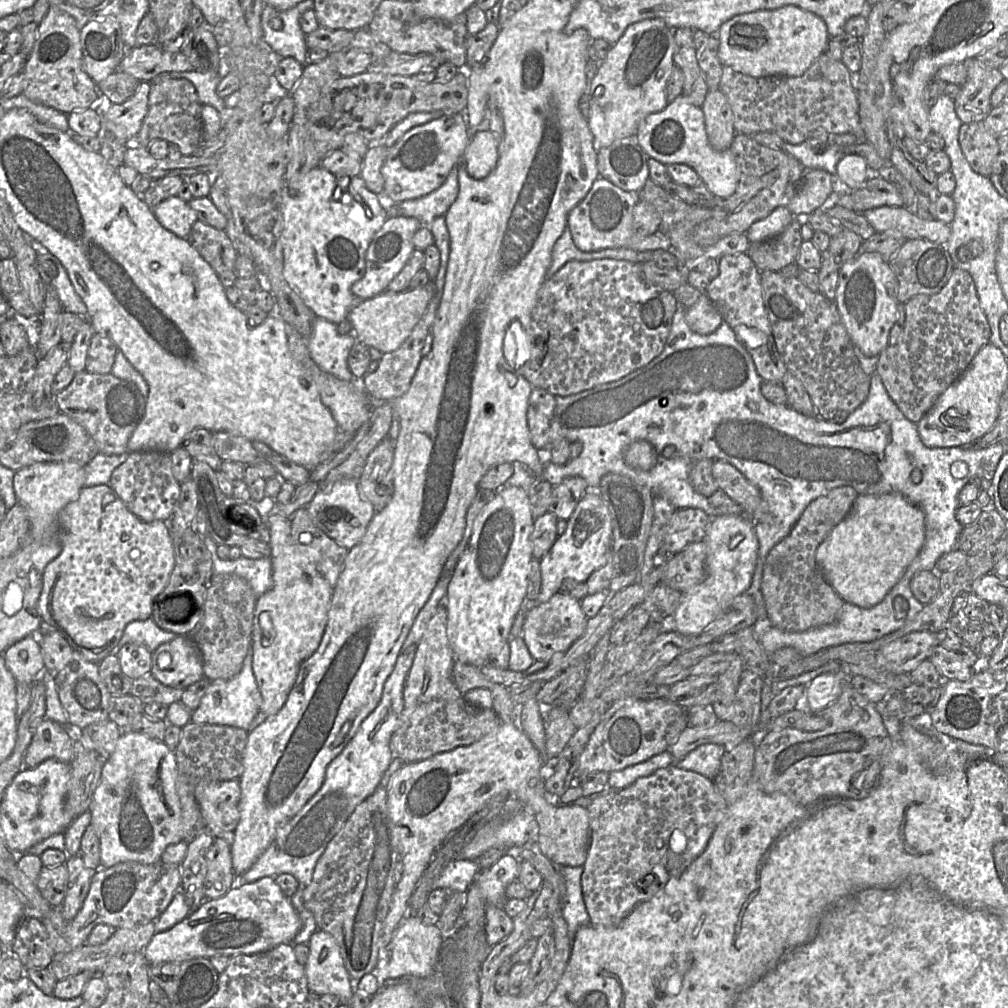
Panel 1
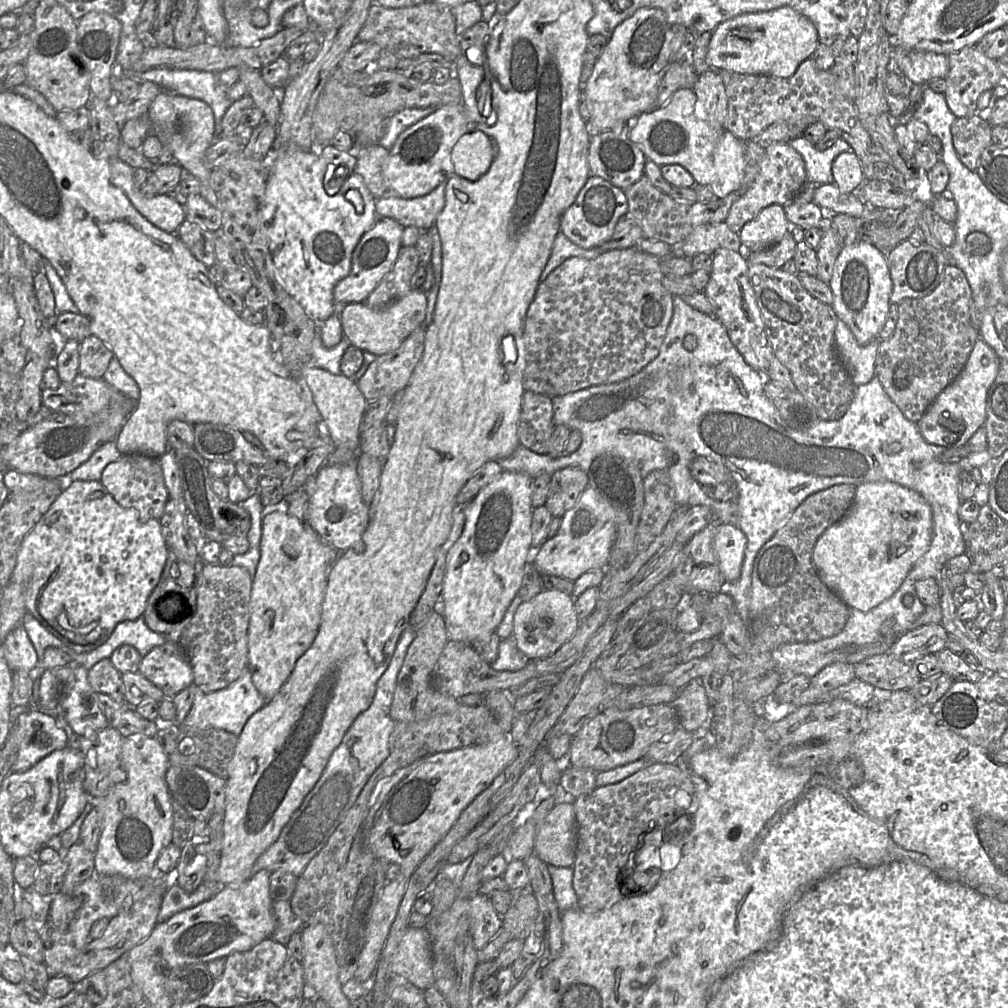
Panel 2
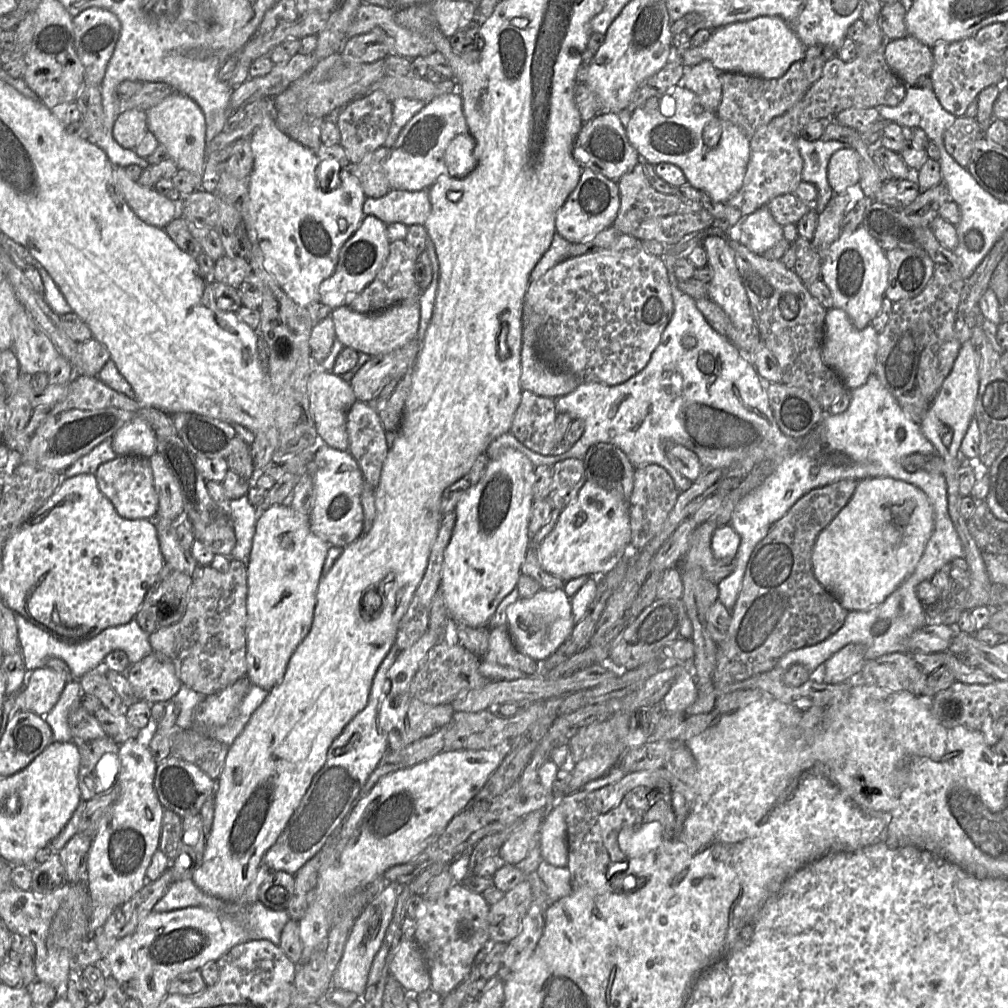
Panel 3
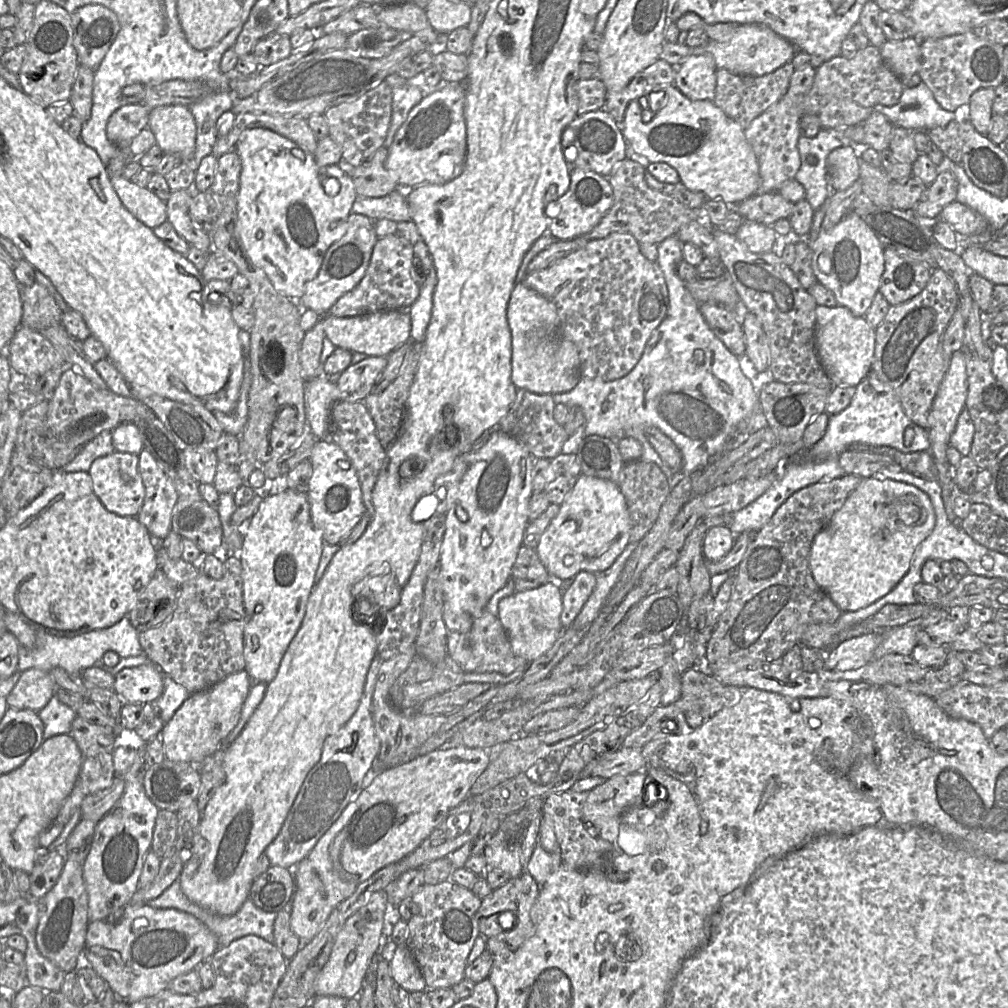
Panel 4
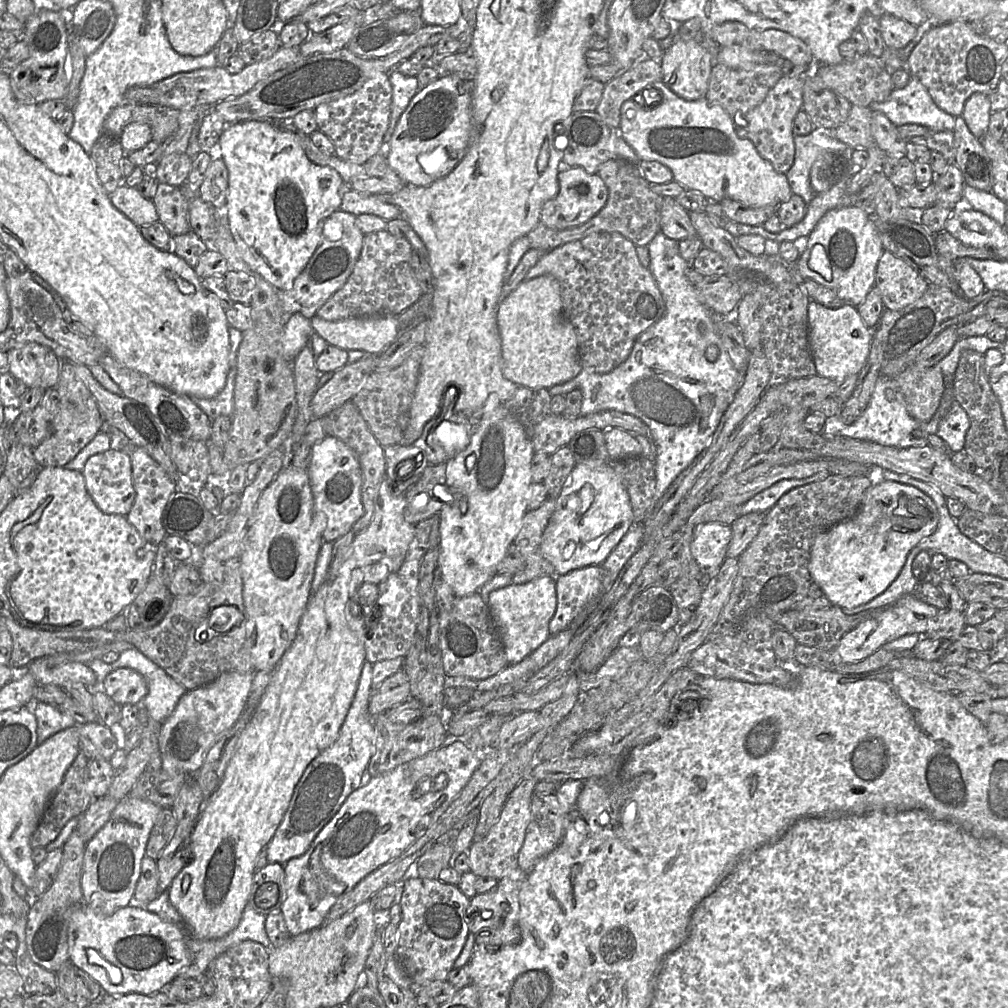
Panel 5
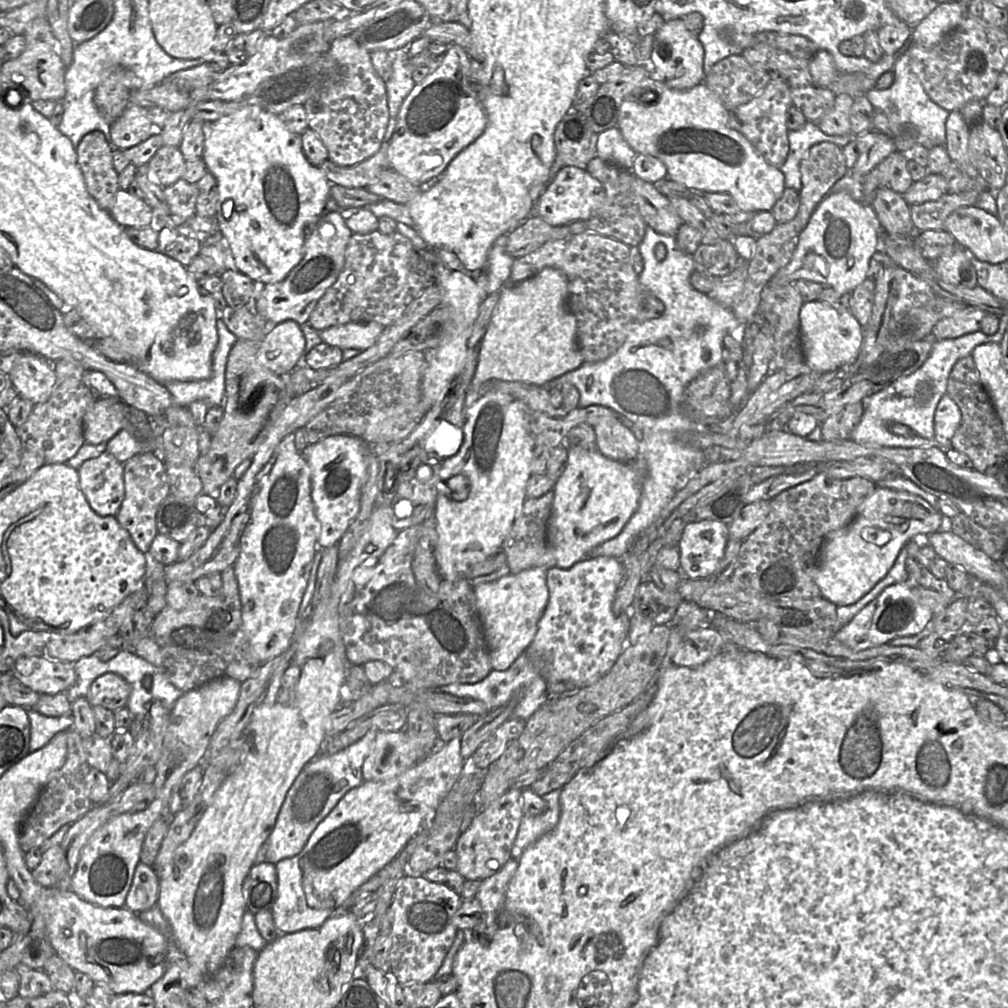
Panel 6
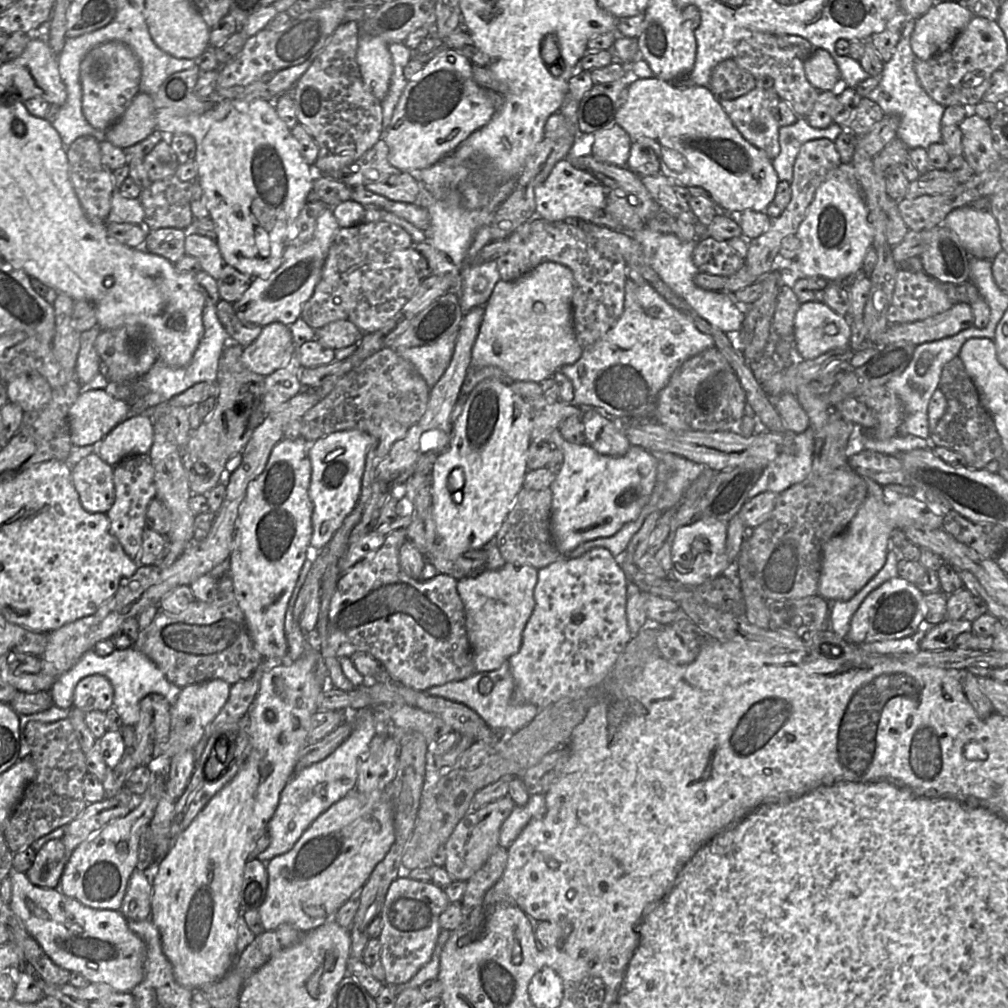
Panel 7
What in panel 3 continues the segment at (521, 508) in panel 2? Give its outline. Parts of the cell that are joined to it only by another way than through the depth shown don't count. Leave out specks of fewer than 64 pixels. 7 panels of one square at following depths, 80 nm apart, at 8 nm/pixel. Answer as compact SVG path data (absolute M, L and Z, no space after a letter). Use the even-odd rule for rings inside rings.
M505 449L497 458L490 459L488 461L485 472L483 473L479 482L472 488L470 488L457 503L454 509L454 512L456 514L456 522L451 539L444 552L440 583L440 592L443 595L448 610L448 620L449 618L452 618L456 623L463 623L475 628L487 627L498 605L511 591L516 588L517 582L521 575L521 565L523 563L528 548L531 547L528 525L532 511L532 504L534 501L532 495L533 481L534 465L532 464L531 460L515 449Z

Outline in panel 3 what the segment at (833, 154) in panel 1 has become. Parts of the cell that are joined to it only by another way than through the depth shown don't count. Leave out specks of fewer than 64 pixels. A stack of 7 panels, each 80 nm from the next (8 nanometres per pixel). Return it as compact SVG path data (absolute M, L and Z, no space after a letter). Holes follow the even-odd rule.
M799 136L797 147L803 159L802 181L816 186L818 196L813 207L820 213L835 195L828 181L830 158L836 151L849 147L849 144L836 140L808 141Z

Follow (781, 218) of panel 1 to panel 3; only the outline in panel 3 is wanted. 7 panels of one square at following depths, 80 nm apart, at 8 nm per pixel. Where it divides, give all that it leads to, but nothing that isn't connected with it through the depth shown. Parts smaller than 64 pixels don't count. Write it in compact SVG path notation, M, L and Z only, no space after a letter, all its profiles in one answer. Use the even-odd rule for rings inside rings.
M765 205L745 217L737 228L730 228L725 237L730 240L737 240L751 252L762 255L784 239L784 233L783 226L774 219L771 211Z

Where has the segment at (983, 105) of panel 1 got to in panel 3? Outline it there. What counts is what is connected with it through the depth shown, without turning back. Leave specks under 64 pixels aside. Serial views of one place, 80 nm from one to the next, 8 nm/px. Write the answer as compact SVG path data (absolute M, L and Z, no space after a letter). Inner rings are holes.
M975 37L941 42L932 48L933 69L929 75L933 91L943 108L955 117L966 115L979 93L991 85L1003 85L1004 53L980 44Z

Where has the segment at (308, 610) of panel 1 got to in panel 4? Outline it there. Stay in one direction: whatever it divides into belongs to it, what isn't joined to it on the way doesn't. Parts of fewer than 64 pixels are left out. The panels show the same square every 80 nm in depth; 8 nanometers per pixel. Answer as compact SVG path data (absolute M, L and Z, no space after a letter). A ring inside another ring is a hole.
M283 489L276 494L267 495L256 513L249 519L238 556L242 564L243 599L246 611L245 670L254 682L268 684L276 677L281 661L305 616L309 597L316 584L315 575L324 544L322 531L312 521L306 492Z

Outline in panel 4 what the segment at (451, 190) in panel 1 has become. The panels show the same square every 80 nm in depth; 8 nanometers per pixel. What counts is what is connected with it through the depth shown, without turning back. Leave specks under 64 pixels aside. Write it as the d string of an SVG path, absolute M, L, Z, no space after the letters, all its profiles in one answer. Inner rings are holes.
M398 188L383 197L358 195L352 205L352 213L362 214L373 220L412 221L410 208L402 190L404 188Z

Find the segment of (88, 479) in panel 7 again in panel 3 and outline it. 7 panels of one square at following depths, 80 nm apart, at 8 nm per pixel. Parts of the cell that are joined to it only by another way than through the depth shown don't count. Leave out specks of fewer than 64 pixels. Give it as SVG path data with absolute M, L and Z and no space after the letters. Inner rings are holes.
M118 455L101 464L95 478L101 492L110 500L117 513L127 519L155 519L158 496L148 458L136 455Z

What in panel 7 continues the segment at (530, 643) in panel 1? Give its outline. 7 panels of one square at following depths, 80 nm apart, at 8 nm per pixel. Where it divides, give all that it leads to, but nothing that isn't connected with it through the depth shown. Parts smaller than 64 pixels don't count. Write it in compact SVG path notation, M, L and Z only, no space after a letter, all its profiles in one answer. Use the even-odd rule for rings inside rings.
M506 562L499 569L485 569L475 576L457 580L457 591L464 605L466 630L477 672L499 669L519 651L523 630L535 607L537 579L536 568Z

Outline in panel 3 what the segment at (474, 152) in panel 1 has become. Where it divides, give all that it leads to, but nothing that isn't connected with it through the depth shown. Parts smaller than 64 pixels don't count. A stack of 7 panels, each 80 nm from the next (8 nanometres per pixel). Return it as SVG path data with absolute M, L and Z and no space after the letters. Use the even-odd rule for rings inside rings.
M470 133L455 137L445 151L445 163L448 172L456 178L469 175L477 165L474 155L475 139Z

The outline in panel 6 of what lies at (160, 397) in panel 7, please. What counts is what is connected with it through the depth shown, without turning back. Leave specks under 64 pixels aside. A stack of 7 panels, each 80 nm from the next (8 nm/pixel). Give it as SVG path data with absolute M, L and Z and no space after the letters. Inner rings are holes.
M218 312L217 332L218 344L212 357L210 378L165 383L174 403L189 408L198 425L204 423L208 408L223 405L227 359L231 348L238 339L224 324L221 312Z

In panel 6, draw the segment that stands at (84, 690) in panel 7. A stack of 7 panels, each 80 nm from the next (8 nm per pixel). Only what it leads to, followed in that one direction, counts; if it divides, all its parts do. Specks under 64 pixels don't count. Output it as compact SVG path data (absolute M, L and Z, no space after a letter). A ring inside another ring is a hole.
M107 672L96 678L85 697L92 706L101 705L116 710L126 705L131 686L120 675Z

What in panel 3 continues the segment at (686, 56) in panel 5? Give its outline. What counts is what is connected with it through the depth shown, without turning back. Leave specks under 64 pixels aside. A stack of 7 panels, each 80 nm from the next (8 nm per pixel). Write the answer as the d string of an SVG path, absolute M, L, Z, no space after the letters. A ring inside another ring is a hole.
M708 61L688 67L681 84L700 99L704 109L717 112L722 98L720 71Z

